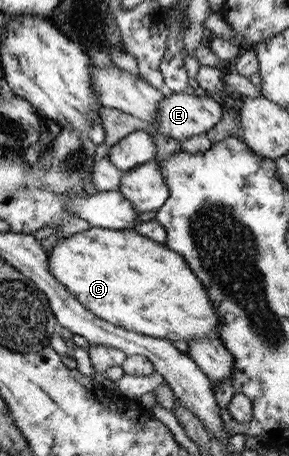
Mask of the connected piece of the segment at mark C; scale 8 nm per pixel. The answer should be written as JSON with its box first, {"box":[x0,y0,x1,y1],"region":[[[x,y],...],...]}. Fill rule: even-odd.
{"box":[46,227,216,339],"region":[[[89,227],[52,243],[46,265],[61,286],[97,318],[160,339],[215,337],[216,312],[184,258],[134,230]]]}

